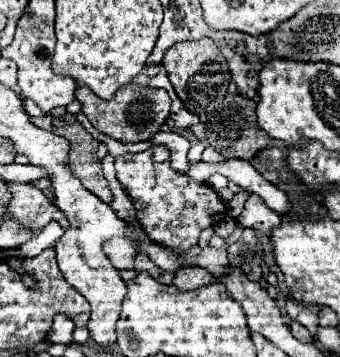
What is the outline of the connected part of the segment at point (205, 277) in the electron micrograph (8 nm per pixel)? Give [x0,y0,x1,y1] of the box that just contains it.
[173,267,215,291]

